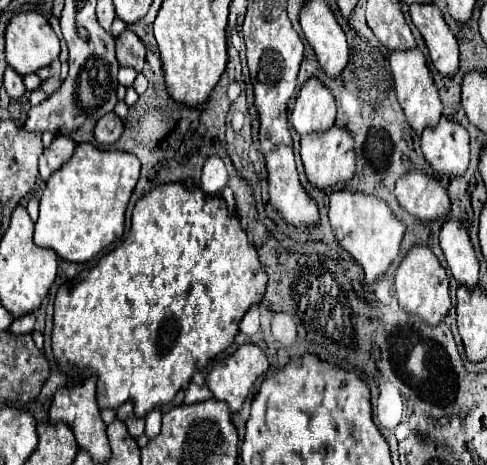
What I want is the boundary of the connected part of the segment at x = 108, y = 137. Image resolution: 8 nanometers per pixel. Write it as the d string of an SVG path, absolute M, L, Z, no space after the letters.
M115 112L99 118L95 124L95 140L99 144L113 144L115 140L119 140L121 132L123 132L123 120L115 116Z

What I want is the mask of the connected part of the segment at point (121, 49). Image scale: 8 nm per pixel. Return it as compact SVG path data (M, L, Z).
M127 28L117 36L117 58L121 66L131 66L141 72L145 64L145 52L145 44L133 30Z

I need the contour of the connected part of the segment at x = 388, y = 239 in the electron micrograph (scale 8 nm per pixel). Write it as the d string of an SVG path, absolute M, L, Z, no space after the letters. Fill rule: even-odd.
M349 188L331 194L329 220L337 242L355 258L363 268L365 280L375 282L385 274L393 260L399 258L399 246L405 232L405 224L391 212L389 204L381 198L365 192L353 192Z

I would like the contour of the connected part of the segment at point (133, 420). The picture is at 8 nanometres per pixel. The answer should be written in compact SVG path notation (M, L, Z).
M129 416L129 418L125 420L125 424L127 424L127 430L129 430L129 434L131 434L133 438L137 438L137 436L141 436L141 434L145 432L145 420L143 420L143 418Z

